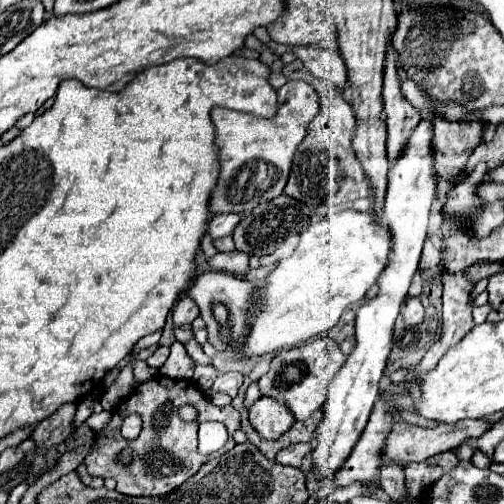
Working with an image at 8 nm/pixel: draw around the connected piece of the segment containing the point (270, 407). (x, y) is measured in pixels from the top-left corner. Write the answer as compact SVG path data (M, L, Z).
M259 397L249 409L249 421L265 439L277 439L293 425L293 415L287 411L285 403L277 403L277 399Z

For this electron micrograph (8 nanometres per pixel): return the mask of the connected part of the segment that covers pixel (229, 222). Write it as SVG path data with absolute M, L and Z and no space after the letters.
M225 213L225 215L215 215L209 223L209 235L213 239L219 237L227 237L231 235L231 231L235 229L235 223L239 223L243 219L243 215L233 215L233 213Z

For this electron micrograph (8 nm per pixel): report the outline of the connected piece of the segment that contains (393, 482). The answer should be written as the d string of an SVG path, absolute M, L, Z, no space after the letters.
M387 463L381 467L379 485L385 489L393 503L401 503L405 497L405 475L401 463Z

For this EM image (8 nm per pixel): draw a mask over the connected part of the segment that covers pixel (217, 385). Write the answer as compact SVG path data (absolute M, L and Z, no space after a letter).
M221 373L215 383L213 383L213 391L215 393L227 393L231 397L235 397L243 383L243 375L241 373Z

